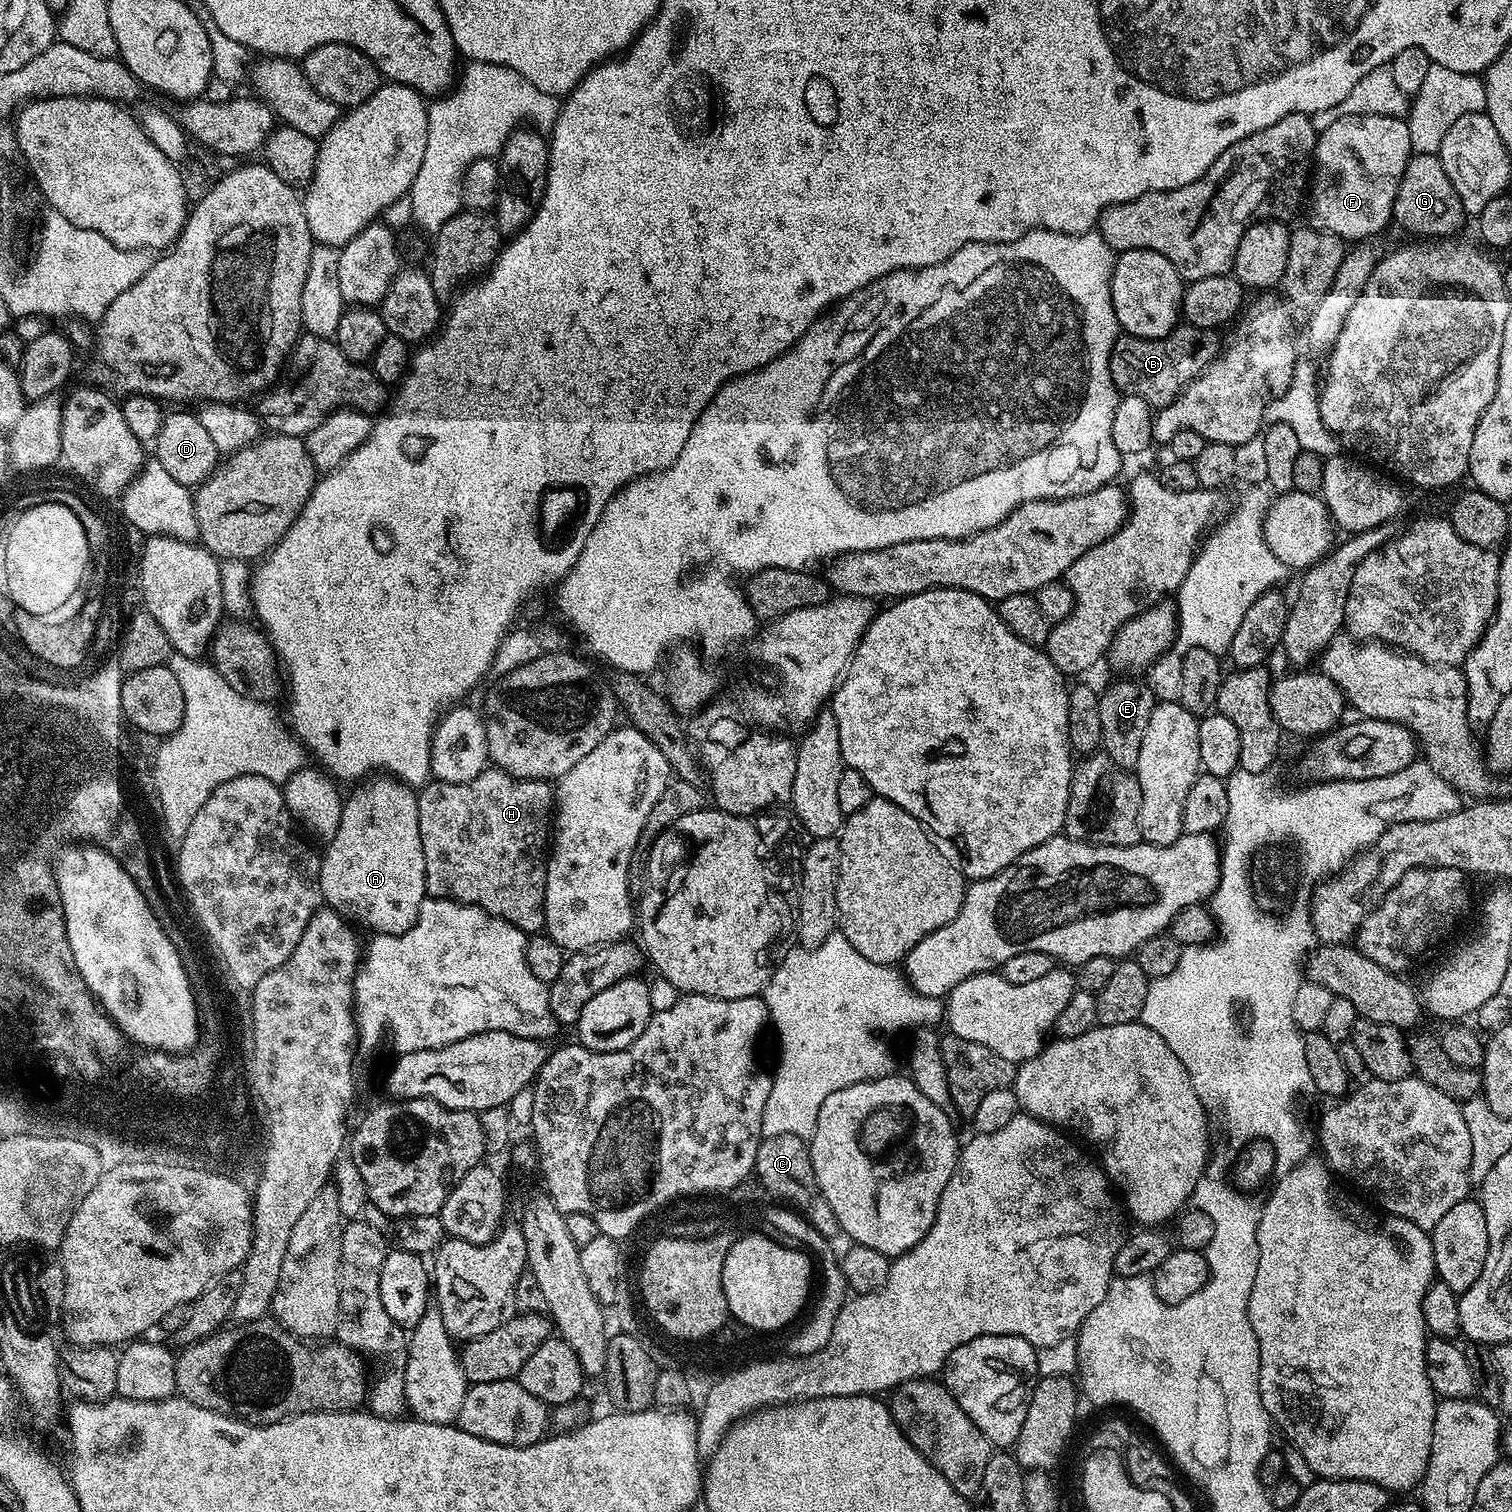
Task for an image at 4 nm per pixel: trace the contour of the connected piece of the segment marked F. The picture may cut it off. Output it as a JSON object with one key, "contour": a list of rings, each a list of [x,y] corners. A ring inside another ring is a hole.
{"contour":[[[1341,114],[1338,122],[1330,122],[1326,130],[1322,130],[1316,137],[1316,150],[1314,153],[1314,175],[1310,180],[1310,204],[1312,200],[1312,216],[1315,227],[1326,231],[1333,232],[1345,242],[1364,242],[1369,238],[1376,238],[1380,231],[1387,224],[1393,223],[1392,211],[1394,210],[1394,198],[1398,194],[1398,182],[1402,182],[1402,174],[1408,165],[1408,159],[1414,155],[1410,144],[1410,130],[1408,129],[1407,119],[1398,116],[1379,116],[1378,114]]]}

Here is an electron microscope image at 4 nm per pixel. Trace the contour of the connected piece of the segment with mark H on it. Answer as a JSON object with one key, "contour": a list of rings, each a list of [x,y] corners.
{"contour":[[[488,766],[473,781],[460,785],[429,782],[419,789],[417,795],[418,830],[421,831],[422,853],[425,855],[425,890],[429,897],[438,900],[457,900],[460,904],[472,904],[484,912],[510,922],[525,934],[536,934],[545,927],[544,899],[546,898],[546,878],[549,857],[546,849],[550,844],[550,821],[554,816],[554,788],[546,780],[523,780],[512,776],[502,768]]]}

